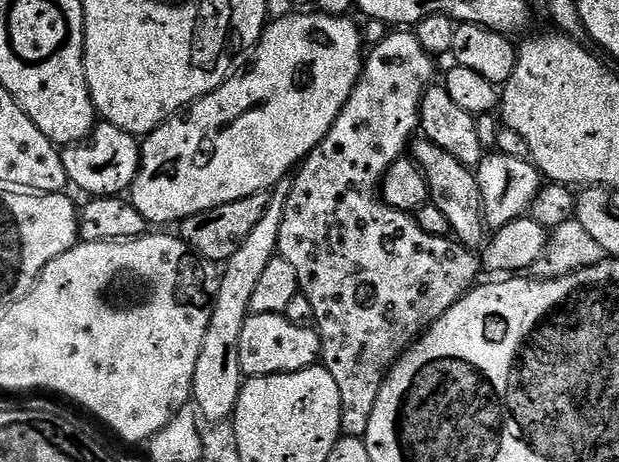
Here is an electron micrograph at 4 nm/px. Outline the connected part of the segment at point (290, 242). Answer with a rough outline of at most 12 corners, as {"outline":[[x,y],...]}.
{"outline":[[432,55],[364,59],[292,175],[277,252],[315,311],[341,433],[364,439],[402,354],[479,258],[379,187]]}

